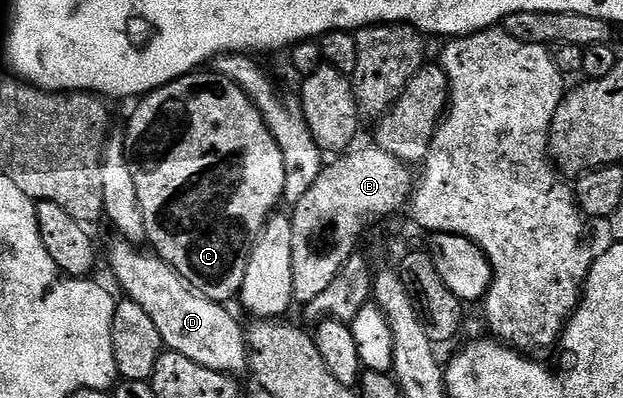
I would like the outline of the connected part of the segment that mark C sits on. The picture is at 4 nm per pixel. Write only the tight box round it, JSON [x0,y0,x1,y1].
[129,70,287,302]

